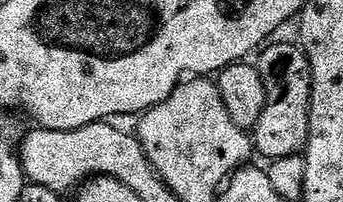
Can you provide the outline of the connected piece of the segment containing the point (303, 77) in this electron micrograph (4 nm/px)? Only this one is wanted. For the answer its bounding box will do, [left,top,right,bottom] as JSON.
[252,41,312,162]

